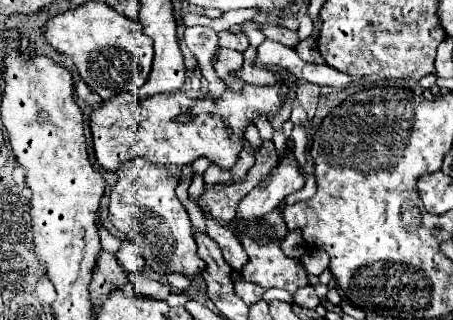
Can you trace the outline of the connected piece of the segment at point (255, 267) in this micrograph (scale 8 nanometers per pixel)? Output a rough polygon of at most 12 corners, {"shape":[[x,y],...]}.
{"shape":[[283,206],[241,222],[235,236],[249,262],[245,280],[291,294],[309,284],[287,258]]}

